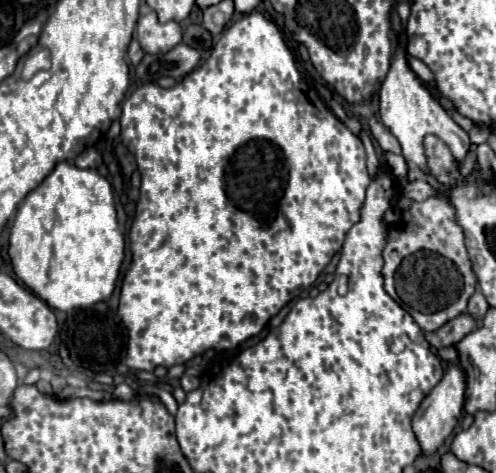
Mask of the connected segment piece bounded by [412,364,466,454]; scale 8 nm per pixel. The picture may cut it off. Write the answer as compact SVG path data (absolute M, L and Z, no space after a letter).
M452 364L440 384L432 388L432 392L420 402L420 408L416 410L412 418L412 430L416 432L416 440L420 440L422 454L432 454L438 450L438 446L452 434L454 426L458 424L462 416L462 406L464 406L464 388L466 388L466 376L458 364Z

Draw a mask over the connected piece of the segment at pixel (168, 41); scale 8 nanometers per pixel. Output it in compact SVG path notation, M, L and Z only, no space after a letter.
M148 12L138 20L136 40L146 54L164 54L182 42L182 28L178 22L160 24L156 12Z

